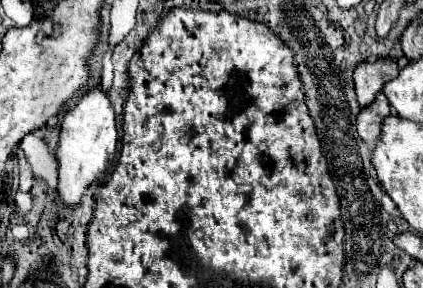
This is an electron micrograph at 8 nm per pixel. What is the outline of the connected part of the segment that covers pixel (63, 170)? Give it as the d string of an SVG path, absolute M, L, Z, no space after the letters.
M96 87L84 93L78 103L72 103L60 123L60 137L58 137L58 195L68 209L76 209L82 203L84 193L90 189L94 181L108 169L116 155L116 123L114 123L114 109L108 101L108 95L102 87Z

